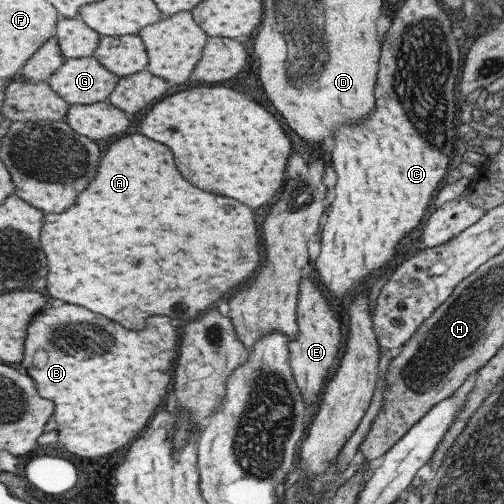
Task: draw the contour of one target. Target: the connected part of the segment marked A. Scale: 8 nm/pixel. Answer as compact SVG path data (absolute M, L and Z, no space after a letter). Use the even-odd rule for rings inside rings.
M122 134L108 145L100 158L96 178L82 190L82 194L78 194L74 206L62 214L44 216L40 244L48 260L46 290L50 296L68 304L84 306L96 314L104 314L130 330L142 328L144 320L154 314L180 318L186 322L196 318L200 312L178 312L174 308L208 308L222 296L194 294L232 294L232 288L246 284L260 264L260 234L254 212L234 198L216 196L190 186L190 182L186 182L176 170L170 148L142 134ZM180 270L186 270L186 278L204 278L204 282L180 280L184 278Z

